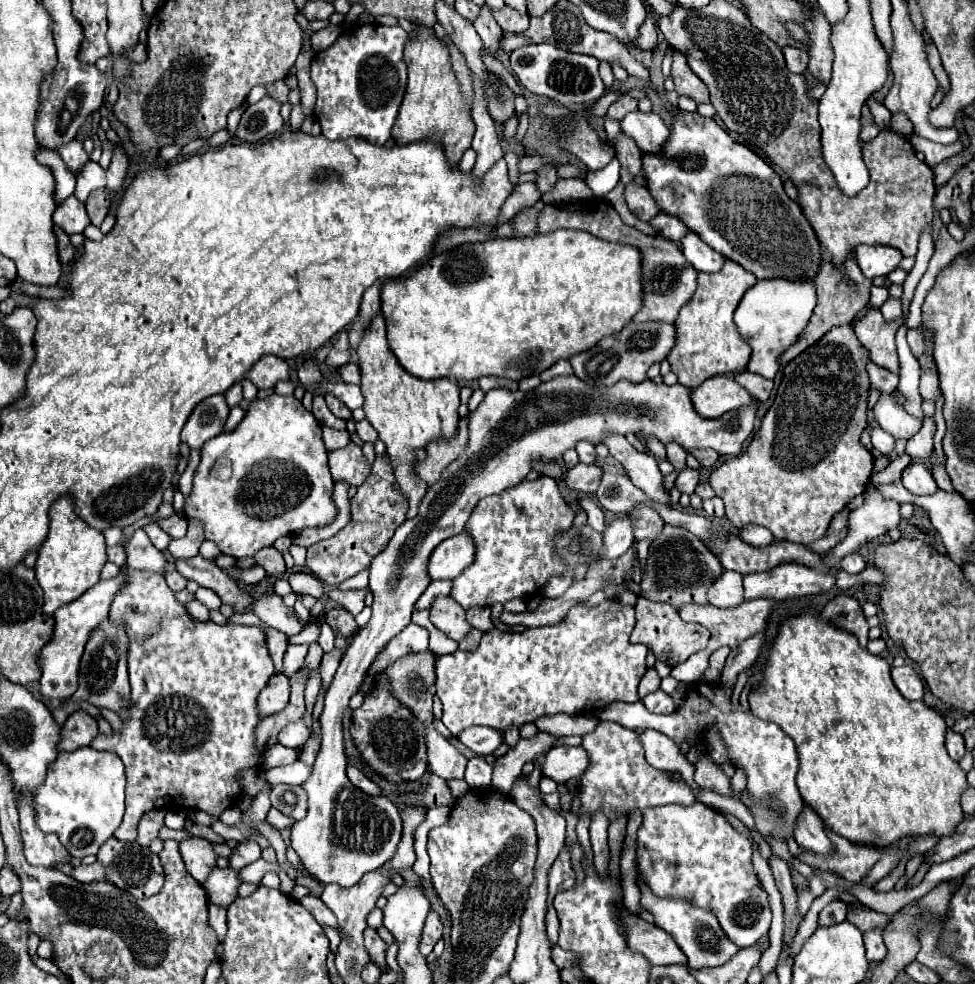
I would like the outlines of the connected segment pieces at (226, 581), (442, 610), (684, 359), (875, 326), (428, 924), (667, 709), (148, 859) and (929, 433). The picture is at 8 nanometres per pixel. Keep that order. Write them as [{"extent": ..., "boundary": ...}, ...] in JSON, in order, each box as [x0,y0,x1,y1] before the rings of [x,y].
[{"extent":[176,556,252,614],"boundary":[[[194,556],[188,560],[176,560],[176,568],[184,578],[214,590],[220,596],[222,604],[234,604],[232,608],[236,608],[238,614],[248,612],[248,604],[252,604],[252,596],[246,590],[238,588],[238,584],[212,560]]]},{"extent":[430,596,470,638],"boundary":[[[438,596],[432,604],[430,620],[448,638],[464,638],[470,632],[470,624],[464,620],[466,610],[460,608],[450,596]]]},{"extent":[668,260,756,390],"boundary":[[[724,260],[724,268],[720,272],[698,272],[698,288],[688,306],[680,310],[674,322],[676,344],[668,354],[672,372],[678,376],[678,382],[682,386],[694,390],[712,376],[746,368],[752,350],[748,348],[748,344],[744,344],[744,340],[740,340],[740,332],[736,332],[734,312],[742,294],[754,282],[756,276],[740,268],[740,264],[732,264],[732,260]]]},{"extent":[854,308,902,374],"boundary":[[[870,308],[854,326],[854,332],[858,340],[870,350],[872,362],[898,374],[898,356],[896,356],[896,344],[894,336],[900,328],[902,320],[886,322],[882,312],[878,308]]]},{"extent":[418,910,444,956],"boundary":[[[430,910],[428,918],[424,922],[424,930],[422,930],[422,936],[420,936],[420,946],[418,946],[422,956],[428,956],[432,952],[434,944],[442,938],[442,930],[444,930],[444,924],[440,922],[438,912]]]},{"extent":[642,690,676,714],"boundary":[[[656,690],[656,692],[648,694],[648,696],[644,696],[642,702],[654,714],[672,714],[676,710],[672,698],[664,690]]]},{"extent":[98,838,164,898],"boundary":[[[110,838],[98,852],[98,860],[106,866],[106,880],[114,886],[130,892],[136,898],[150,898],[164,886],[164,870],[160,864],[160,858],[152,854],[148,848],[142,848],[140,844],[124,844],[120,840]]]},{"extent":[906,416,936,460],"boundary":[[[924,416],[924,426],[922,426],[922,430],[920,430],[916,436],[912,436],[912,438],[908,440],[906,452],[908,452],[912,458],[916,458],[916,460],[926,460],[926,458],[930,458],[934,434],[936,434],[936,422],[934,422],[932,418]]]}]

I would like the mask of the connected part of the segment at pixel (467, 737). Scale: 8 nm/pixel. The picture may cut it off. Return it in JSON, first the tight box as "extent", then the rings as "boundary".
{"extent":[458,726,502,756],"boundary":[[[484,726],[466,728],[464,732],[460,732],[458,738],[464,746],[468,746],[478,756],[492,754],[502,744],[502,732],[496,732],[494,728],[484,728]]]}

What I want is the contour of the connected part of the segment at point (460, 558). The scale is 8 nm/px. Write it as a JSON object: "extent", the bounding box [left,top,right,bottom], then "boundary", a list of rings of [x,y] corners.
{"extent":[428,534,474,580],"boundary":[[[456,534],[434,548],[428,558],[428,574],[432,580],[452,580],[474,560],[474,548],[468,534]]]}

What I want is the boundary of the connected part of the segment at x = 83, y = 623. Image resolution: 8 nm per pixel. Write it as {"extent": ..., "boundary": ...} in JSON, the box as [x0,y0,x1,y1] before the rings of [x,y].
{"extent":[38,572,122,700],"boundary":[[[122,572],[112,580],[100,580],[94,588],[84,592],[78,600],[58,608],[58,612],[54,614],[56,624],[54,624],[52,640],[40,650],[40,656],[38,656],[38,666],[42,670],[40,694],[44,696],[44,700],[68,700],[76,692],[78,668],[80,668],[84,644],[88,642],[90,632],[108,616],[112,598],[118,592],[120,582],[122,582]]]}

